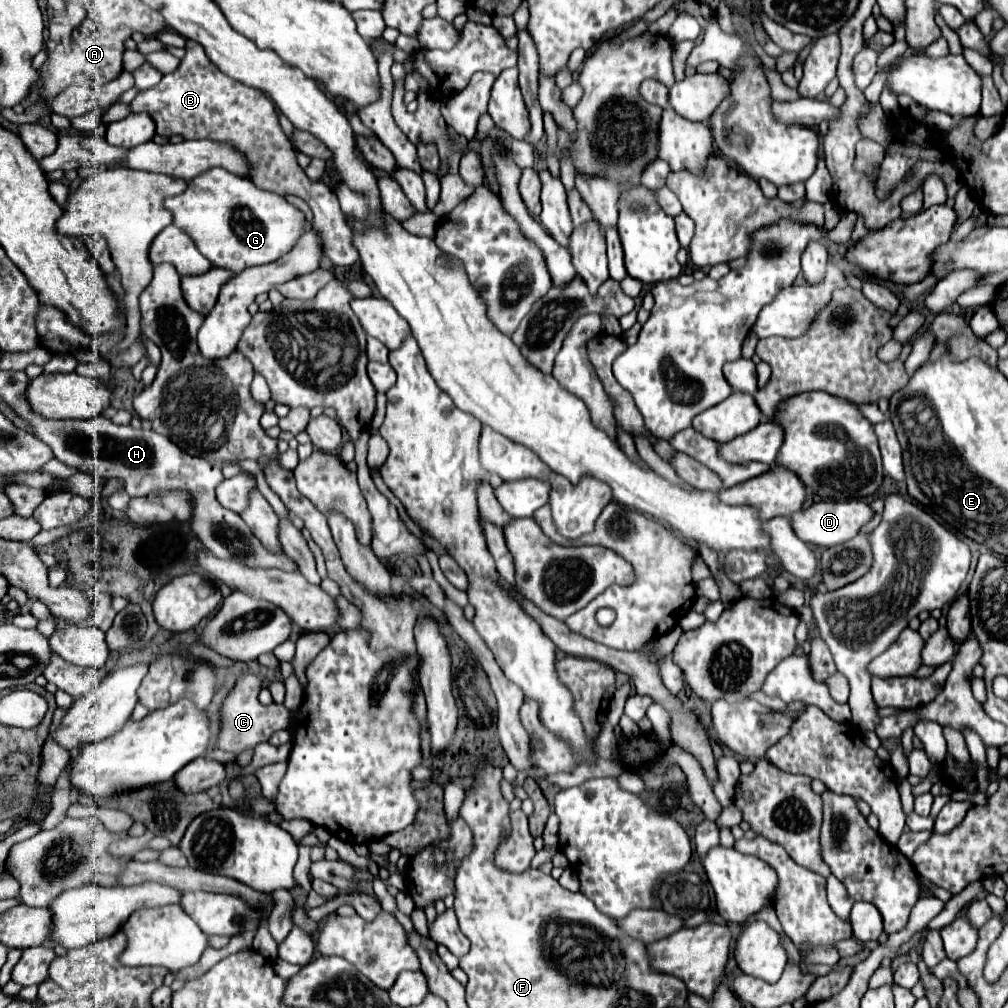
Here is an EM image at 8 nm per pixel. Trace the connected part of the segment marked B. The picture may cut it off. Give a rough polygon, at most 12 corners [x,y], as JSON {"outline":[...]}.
{"outline":[[186,40],[140,92],[156,134],[226,142],[262,190],[312,210],[324,258],[358,262],[336,194],[308,180],[264,92]]}

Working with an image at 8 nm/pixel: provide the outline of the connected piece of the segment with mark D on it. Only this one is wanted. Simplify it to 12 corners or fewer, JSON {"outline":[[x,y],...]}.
{"outline":[[860,500],[816,502],[788,516],[812,546],[844,544],[872,518]]}

